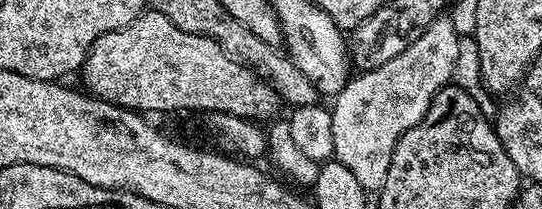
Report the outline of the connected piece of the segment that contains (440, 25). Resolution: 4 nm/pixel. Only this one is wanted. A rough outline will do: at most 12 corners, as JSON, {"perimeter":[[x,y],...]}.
{"perimeter":[[433,21],[333,98],[333,160],[381,190],[392,151],[451,84],[458,33]]}

